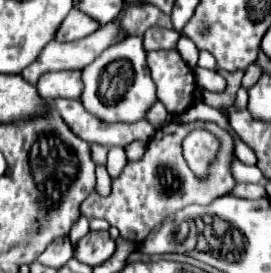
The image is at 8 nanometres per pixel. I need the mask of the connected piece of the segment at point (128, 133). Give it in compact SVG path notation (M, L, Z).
M57 99L55 107L65 123L71 127L71 131L87 143L125 147L133 141L147 143L155 133L155 127L147 119L135 123L105 123L95 115L87 113L85 107L81 107L81 103L73 99Z

